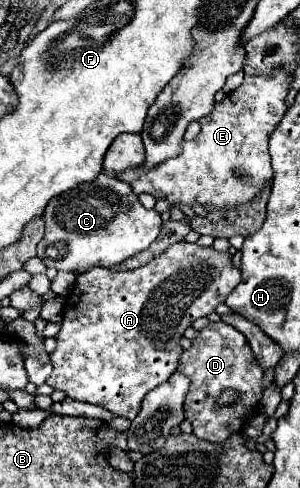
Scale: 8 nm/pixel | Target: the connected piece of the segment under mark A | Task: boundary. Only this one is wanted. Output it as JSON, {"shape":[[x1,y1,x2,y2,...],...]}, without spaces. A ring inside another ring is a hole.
{"shape":[[186,241,168,247,162,255,154,257,152,263,138,269,112,271,96,267,78,275,66,297,62,329,56,335,58,347,50,355,54,371,46,383,52,389,64,391,70,399,102,405,114,415,132,421,138,415,146,393,164,383,178,369,182,355,180,339,184,337,184,331,198,317,214,313,216,305,224,303,238,283,240,269,232,265,230,253,218,253,212,247,200,247]]}

